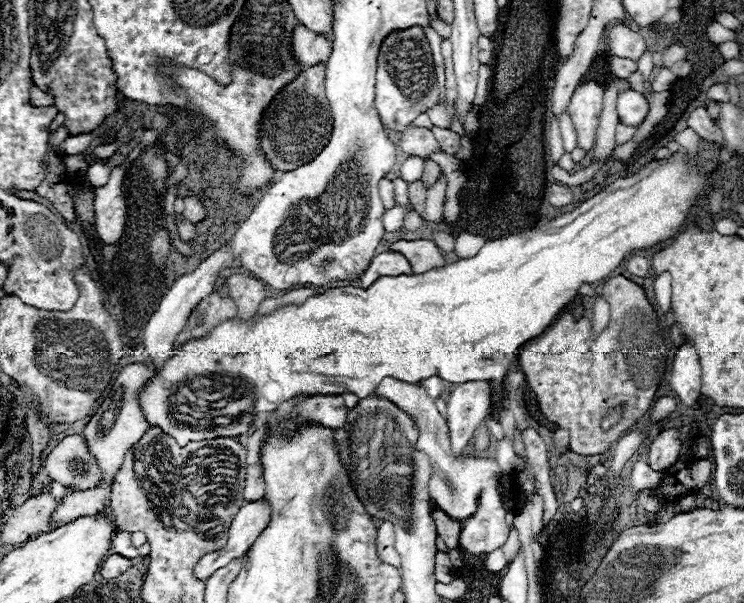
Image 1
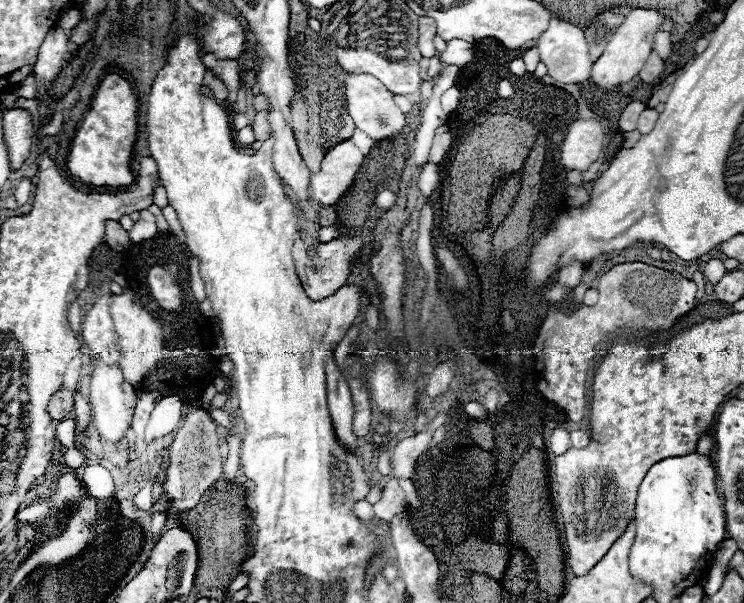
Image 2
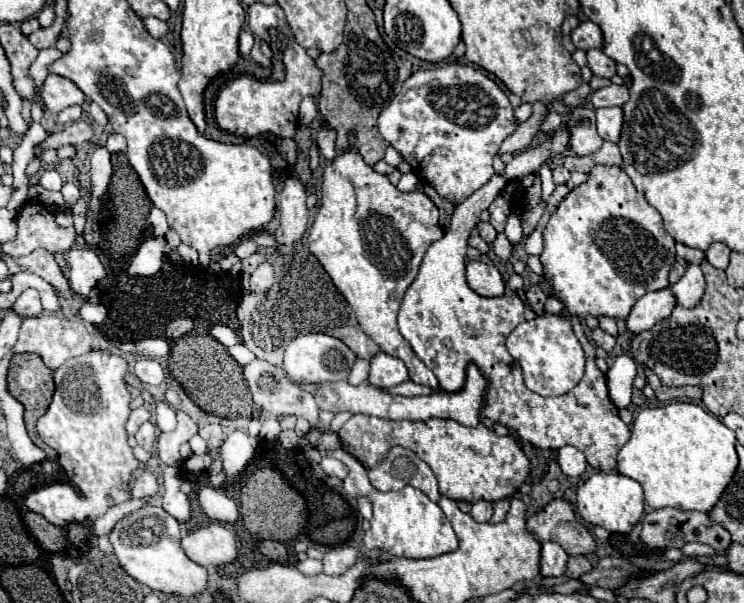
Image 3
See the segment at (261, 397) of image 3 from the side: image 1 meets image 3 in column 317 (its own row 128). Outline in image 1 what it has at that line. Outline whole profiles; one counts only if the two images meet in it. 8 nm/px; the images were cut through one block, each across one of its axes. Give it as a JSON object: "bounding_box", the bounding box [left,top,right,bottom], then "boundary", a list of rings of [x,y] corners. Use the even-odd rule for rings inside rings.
{"bounding_box":[396,124,438,158],"boundary":[[[408,124],[402,132],[396,134],[396,144],[410,156],[426,158],[430,152],[438,150],[438,142],[428,128],[418,128],[414,124]]]}

